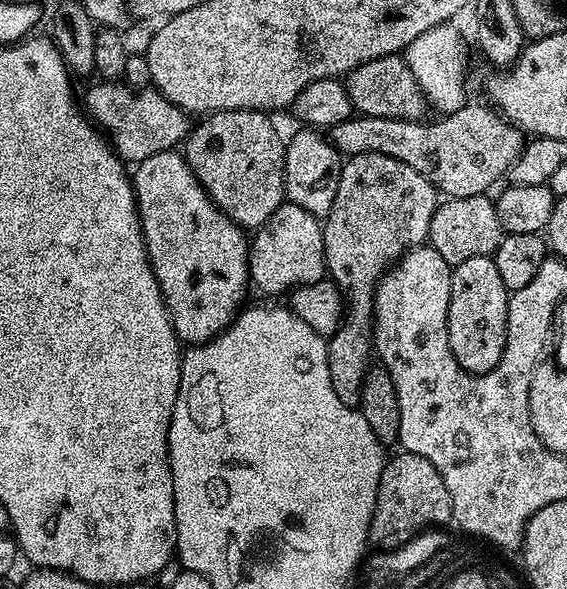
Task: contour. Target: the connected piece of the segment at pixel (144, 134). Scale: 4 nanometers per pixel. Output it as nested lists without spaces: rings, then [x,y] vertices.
[[[109,82],[104,86],[106,88],[91,89],[85,100],[93,107],[92,115],[113,145],[114,152],[126,165],[142,164],[144,160],[151,158],[151,154],[172,152],[189,135],[190,113],[175,106],[156,88],[150,86],[137,91],[124,82]]]

